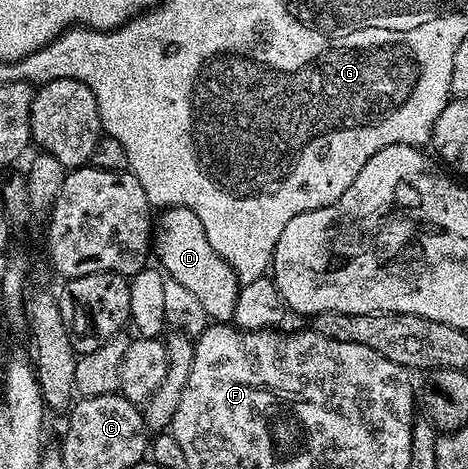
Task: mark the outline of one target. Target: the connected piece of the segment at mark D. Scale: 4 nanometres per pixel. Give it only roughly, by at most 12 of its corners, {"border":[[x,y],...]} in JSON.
{"border":[[194,211],[153,221],[163,273],[207,319],[229,323],[241,285],[212,249]]}

